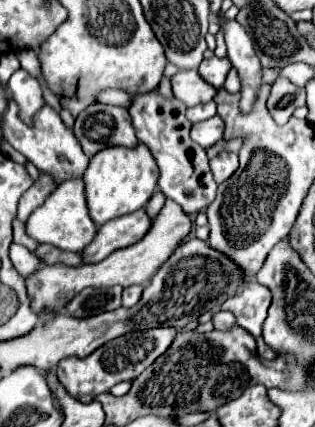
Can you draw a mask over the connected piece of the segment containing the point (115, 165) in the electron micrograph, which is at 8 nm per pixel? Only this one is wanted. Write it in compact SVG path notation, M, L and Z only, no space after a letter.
M138 143L136 147L104 147L104 151L98 151L88 165L88 171L84 173L84 185L86 185L86 199L90 217L96 225L104 225L110 219L128 215L132 211L138 211L148 203L156 189L158 179L158 167L152 159L152 153Z

